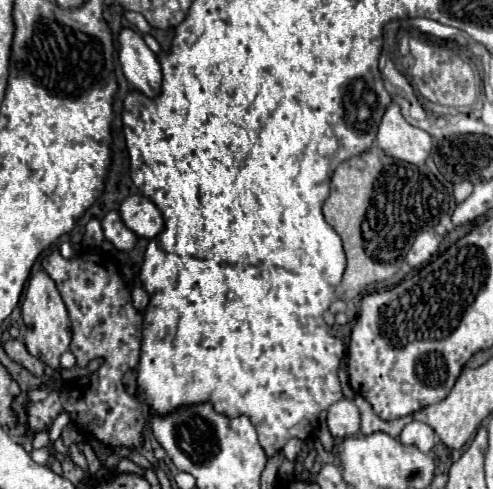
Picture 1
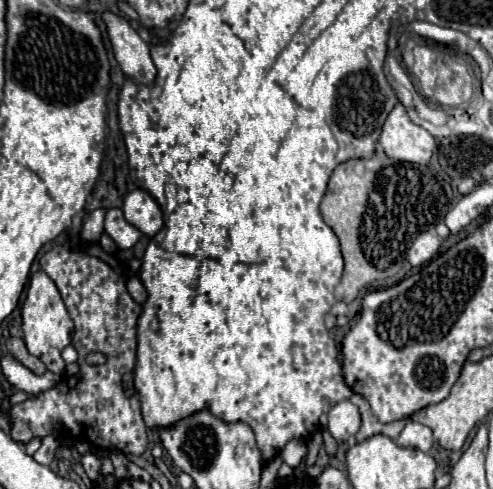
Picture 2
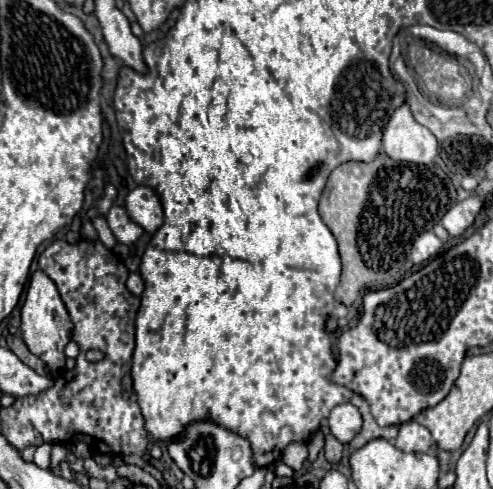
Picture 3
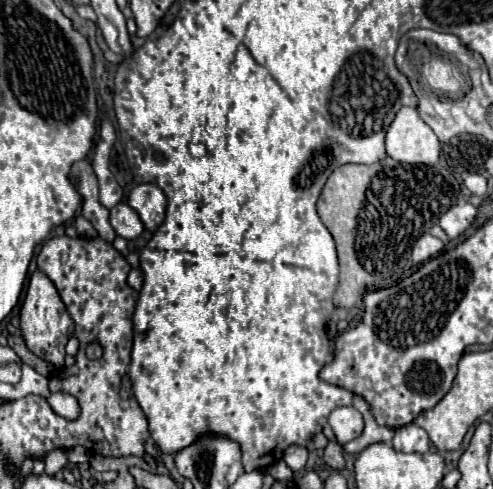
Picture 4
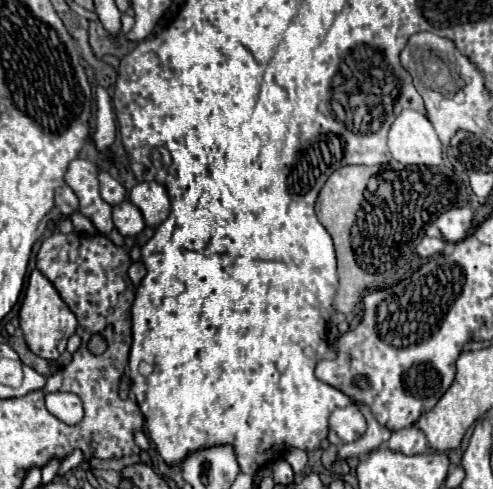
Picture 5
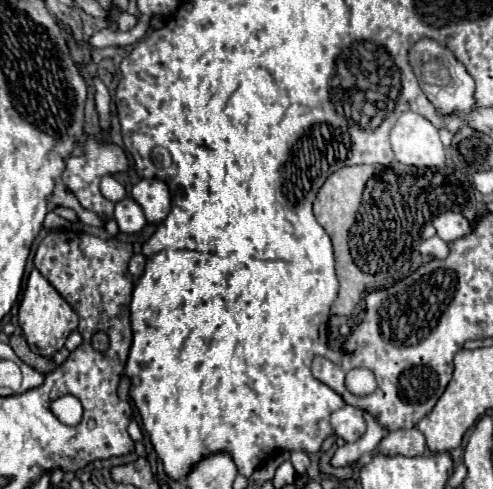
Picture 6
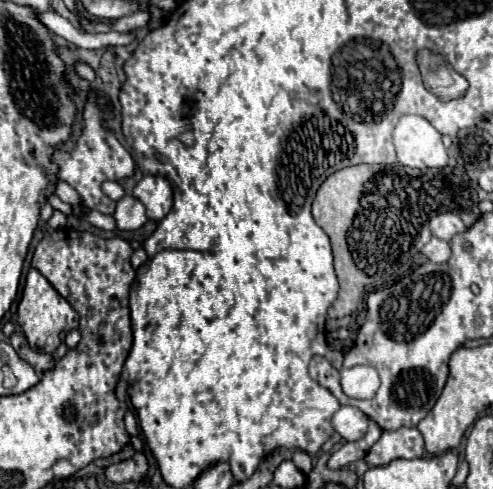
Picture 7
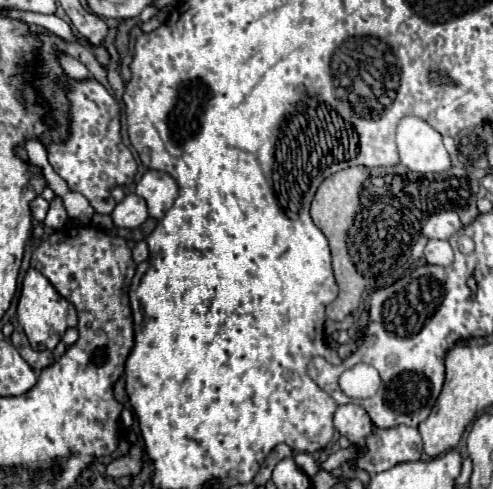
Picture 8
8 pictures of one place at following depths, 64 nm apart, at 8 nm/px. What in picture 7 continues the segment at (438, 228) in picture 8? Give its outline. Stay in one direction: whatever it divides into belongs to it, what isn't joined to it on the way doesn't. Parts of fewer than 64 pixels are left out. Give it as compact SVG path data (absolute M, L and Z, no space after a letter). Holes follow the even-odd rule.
M444 212L444 214L440 214L440 216L434 216L432 220L430 220L430 228L432 228L432 234L436 236L436 238L442 238L442 240L452 240L452 236L456 236L456 234L462 234L464 230L468 230L466 226L464 226L464 222L456 216L456 214L452 214L452 212Z

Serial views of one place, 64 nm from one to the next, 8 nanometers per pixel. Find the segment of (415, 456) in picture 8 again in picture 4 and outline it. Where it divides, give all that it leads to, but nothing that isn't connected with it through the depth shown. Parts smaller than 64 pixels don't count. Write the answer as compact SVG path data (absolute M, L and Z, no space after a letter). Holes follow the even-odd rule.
M406 424L396 430L392 438L392 446L400 452L428 452L430 450L430 438L424 428L418 424Z

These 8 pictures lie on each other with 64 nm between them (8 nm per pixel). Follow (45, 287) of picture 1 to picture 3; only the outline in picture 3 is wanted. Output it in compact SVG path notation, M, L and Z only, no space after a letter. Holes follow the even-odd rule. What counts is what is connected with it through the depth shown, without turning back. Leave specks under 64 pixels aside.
M36 270L30 278L28 294L26 294L24 306L21 307L20 331L28 350L46 362L52 376L56 376L60 370L64 370L64 362L66 362L64 346L72 338L72 320L58 294L56 284L42 270Z

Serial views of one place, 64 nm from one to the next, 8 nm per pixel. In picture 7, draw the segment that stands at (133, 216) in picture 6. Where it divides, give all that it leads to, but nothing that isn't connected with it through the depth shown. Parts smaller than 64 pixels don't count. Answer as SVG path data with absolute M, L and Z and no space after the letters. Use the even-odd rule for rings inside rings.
M124 196L122 200L116 202L114 218L116 218L118 230L138 230L148 220L144 206L134 196Z

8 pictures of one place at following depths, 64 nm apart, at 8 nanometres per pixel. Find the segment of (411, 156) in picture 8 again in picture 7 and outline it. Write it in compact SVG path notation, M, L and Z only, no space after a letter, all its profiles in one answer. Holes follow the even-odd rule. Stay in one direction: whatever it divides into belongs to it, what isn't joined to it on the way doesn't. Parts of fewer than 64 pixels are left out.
M406 114L394 128L394 146L398 154L398 162L410 168L444 168L448 164L448 154L442 144L442 134L422 116Z

